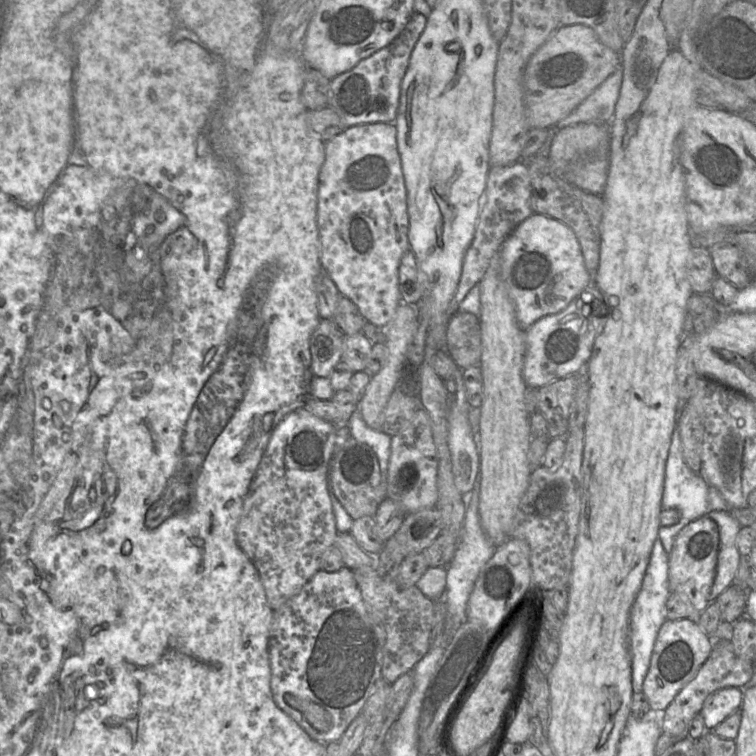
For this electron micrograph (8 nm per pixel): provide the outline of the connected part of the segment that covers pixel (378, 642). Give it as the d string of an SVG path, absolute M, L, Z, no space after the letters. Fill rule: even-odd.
M348 567L336 572L319 570L296 596L273 612L269 637L273 699L312 739L324 745L337 742L361 713L375 685L382 679L383 633L367 610L354 571ZM287 695L320 705L330 715L330 727L326 731L316 729L303 712L287 702Z

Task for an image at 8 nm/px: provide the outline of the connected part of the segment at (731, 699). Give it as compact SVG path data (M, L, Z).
M726 687L717 690L704 701L700 715L706 730L713 730L734 711L739 710L743 700L743 690Z

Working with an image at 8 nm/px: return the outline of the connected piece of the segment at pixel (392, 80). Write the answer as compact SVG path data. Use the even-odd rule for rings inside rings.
M413 13L403 31L389 45L331 80L328 106L339 115L346 127L379 122L394 123L399 107L402 79L426 23L427 17L421 13Z

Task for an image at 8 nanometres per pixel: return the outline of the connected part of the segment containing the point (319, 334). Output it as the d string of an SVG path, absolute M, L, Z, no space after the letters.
M320 319L310 338L314 377L329 378L333 368L342 361L345 336L332 319Z

